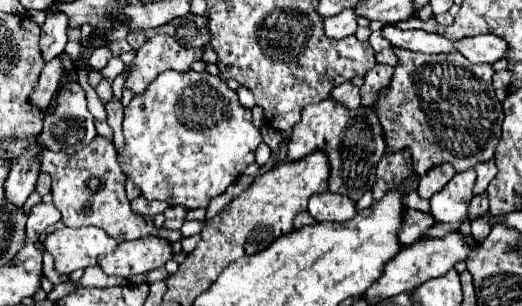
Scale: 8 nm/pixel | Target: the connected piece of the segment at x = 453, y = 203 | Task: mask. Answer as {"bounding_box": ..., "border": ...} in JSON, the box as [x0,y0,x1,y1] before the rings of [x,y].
{"bounding_box":[430,169,476,233],"border":[[[468,169],[462,173],[456,173],[452,181],[430,199],[430,211],[436,221],[442,223],[462,223],[460,231],[470,233],[470,221],[468,221],[468,205],[474,197],[474,183],[476,183],[476,171]]]}

